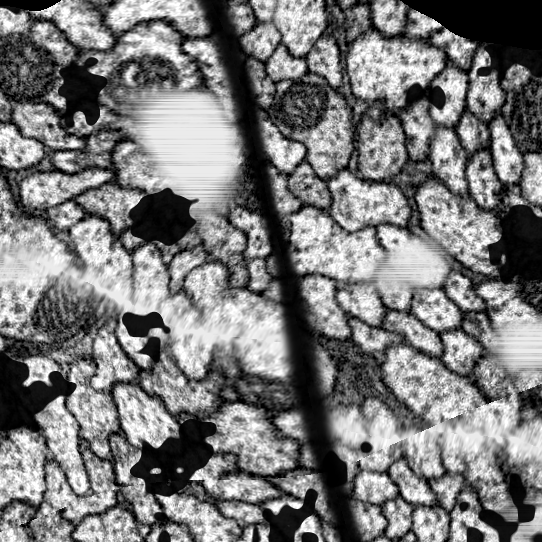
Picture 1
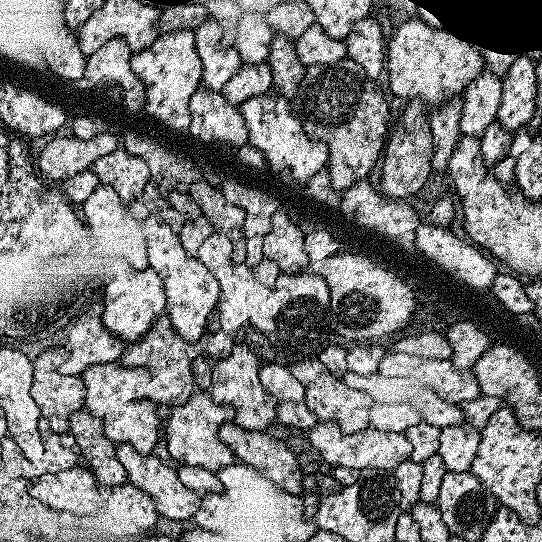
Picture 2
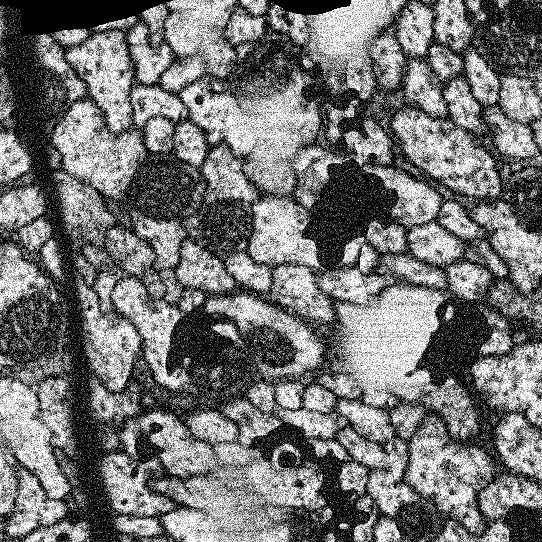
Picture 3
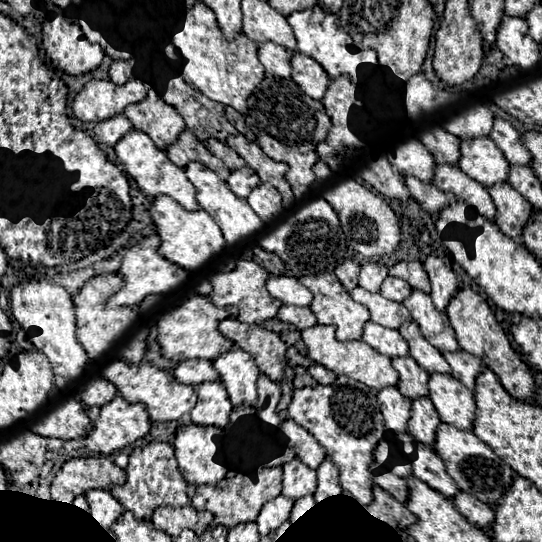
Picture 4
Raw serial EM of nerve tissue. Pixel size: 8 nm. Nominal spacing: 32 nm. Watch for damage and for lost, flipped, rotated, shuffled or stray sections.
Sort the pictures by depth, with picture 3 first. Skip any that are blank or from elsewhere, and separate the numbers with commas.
3, 1, 2, 4

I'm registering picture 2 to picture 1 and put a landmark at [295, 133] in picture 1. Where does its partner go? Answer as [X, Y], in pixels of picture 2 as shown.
[319, 135]

